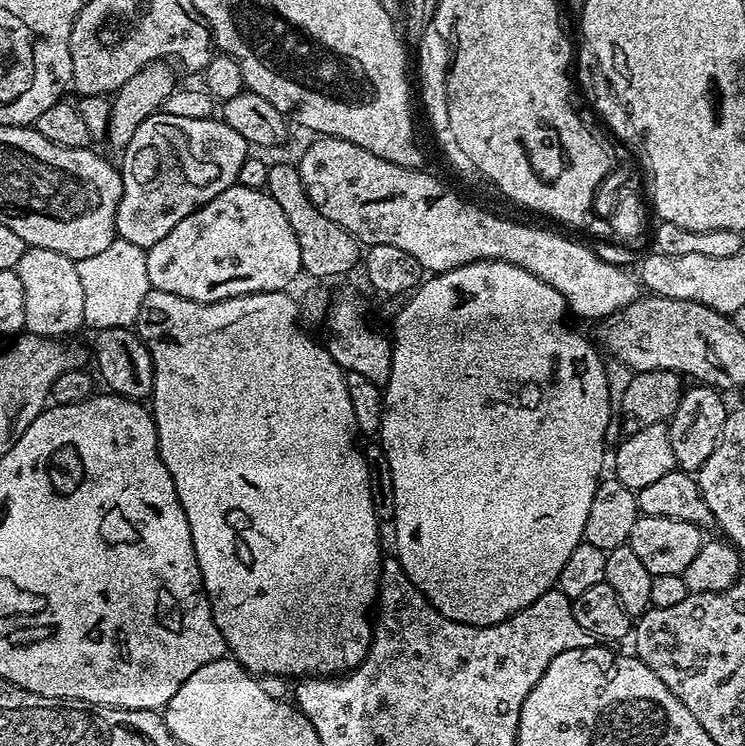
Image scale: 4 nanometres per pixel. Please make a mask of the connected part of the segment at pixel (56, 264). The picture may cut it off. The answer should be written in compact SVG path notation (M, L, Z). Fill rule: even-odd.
M25 247L22 258L15 266L15 274L22 282L24 295L24 328L34 336L50 336L68 338L86 324L84 318L84 302L82 299L82 282L78 279L76 261L66 258L66 254L58 254L55 250Z

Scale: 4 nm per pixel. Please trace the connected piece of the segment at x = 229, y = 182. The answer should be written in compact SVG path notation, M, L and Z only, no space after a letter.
M158 111L138 130L134 130L134 138L122 149L121 160L118 160L120 177L122 178L122 198L116 211L116 235L126 242L134 242L134 246L149 249L154 242L162 242L182 218L194 214L206 202L218 198L222 190L233 187L238 178L238 170L242 162L250 155L250 146L238 130L230 130L223 122L212 118L178 118L174 114Z

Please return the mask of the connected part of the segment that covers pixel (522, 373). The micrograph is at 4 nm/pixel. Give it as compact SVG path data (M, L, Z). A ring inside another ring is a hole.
M479 260L478 262L470 262L464 266L458 266L449 272L438 272L429 275L421 283L420 287L415 289L404 302L405 304L400 308L400 313L396 316L396 321L392 324L392 332L390 331L392 365L390 366L388 383L383 385L382 388L384 413L382 414L382 422L380 423L380 431L378 433L378 443L383 446L384 453L386 454L386 462L390 466L390 478L394 478L394 514L391 519L391 523L393 525L396 524L396 552L394 552L394 556L395 559L400 561L406 578L410 578L410 582L414 582L416 589L446 618L450 618L454 622L473 624L479 628L490 626L491 624L508 620L516 612L520 612L526 606L530 606L530 602L542 598L542 594L553 591L557 587L560 575L562 574L562 566L566 566L566 558L570 558L570 554L574 554L574 546L578 546L583 541L586 518L590 514L590 502L594 502L596 485L601 479L602 473L600 471L603 470L604 464L606 468L604 439L608 436L608 423L611 422L612 416L614 420L614 401L610 394L610 386L606 382L605 361L603 359L600 360L601 353L593 341L592 345L582 333L575 332L564 321L564 316L566 317L566 301L564 296L558 294L558 290L554 290L554 286L542 282L542 278L538 278L534 274L522 270L522 266L511 264L505 260Z

